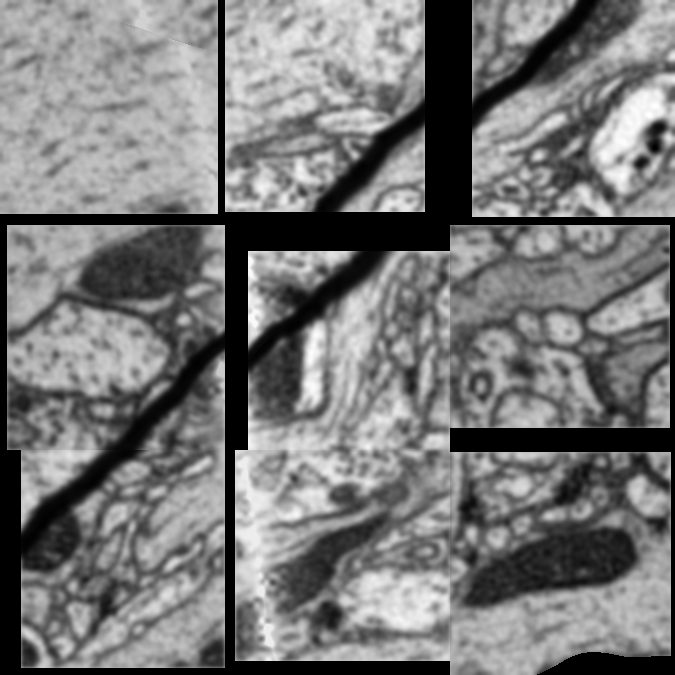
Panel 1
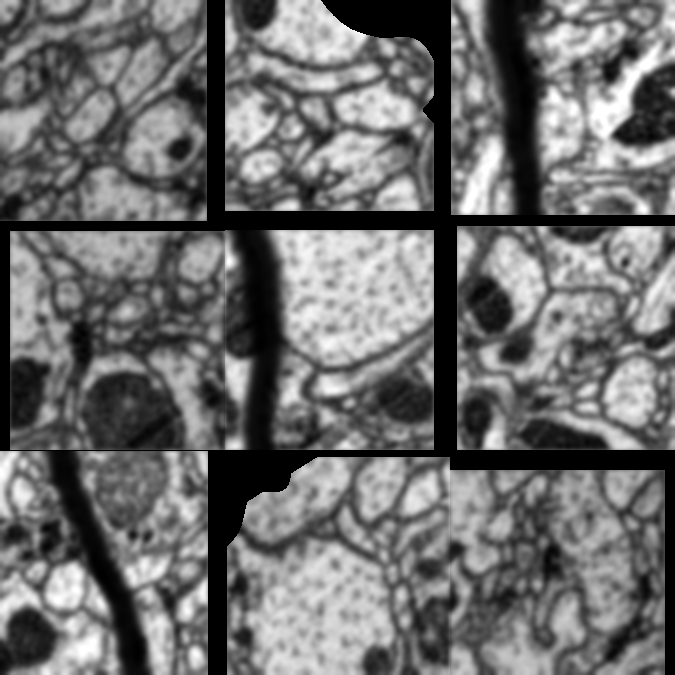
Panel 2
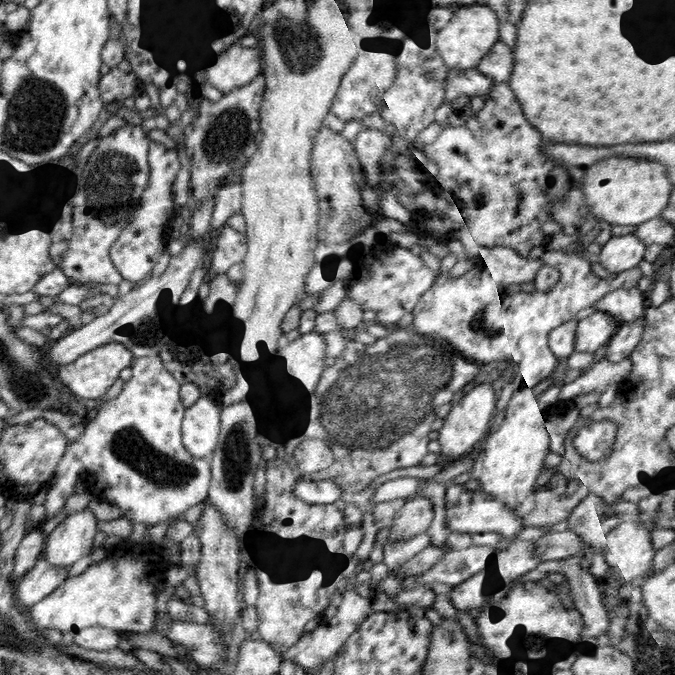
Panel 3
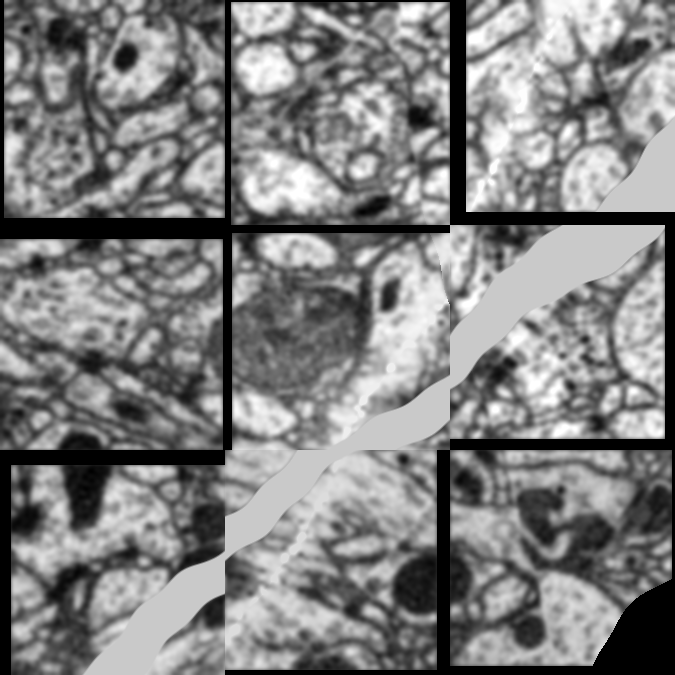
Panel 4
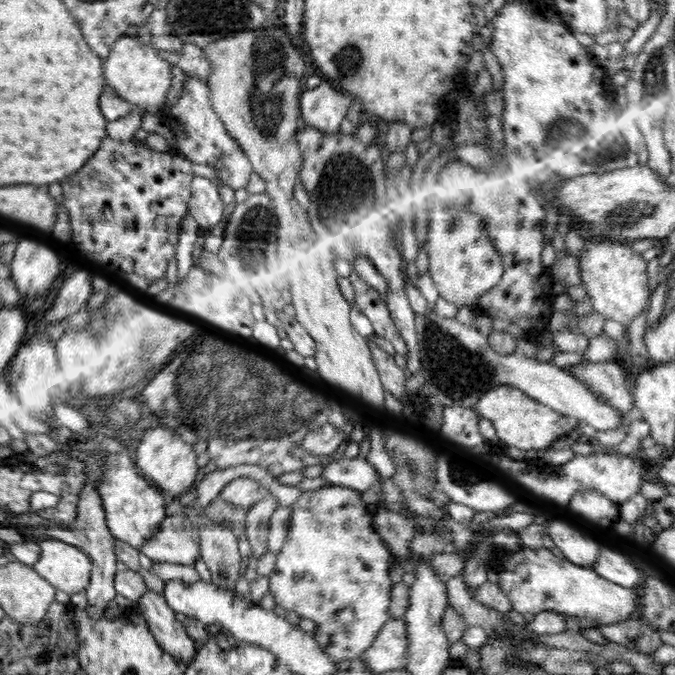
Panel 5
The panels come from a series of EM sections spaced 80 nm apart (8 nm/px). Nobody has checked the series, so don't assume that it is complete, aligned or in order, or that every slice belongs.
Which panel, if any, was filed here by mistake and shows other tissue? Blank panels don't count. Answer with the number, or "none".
1

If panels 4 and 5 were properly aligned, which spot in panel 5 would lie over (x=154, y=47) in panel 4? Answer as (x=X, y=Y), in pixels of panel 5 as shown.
(x=110, y=654)

